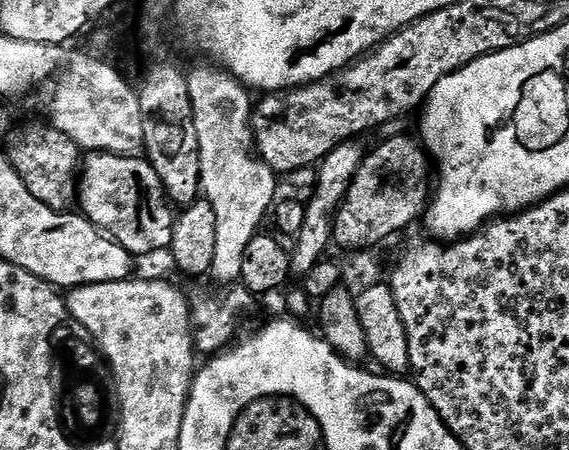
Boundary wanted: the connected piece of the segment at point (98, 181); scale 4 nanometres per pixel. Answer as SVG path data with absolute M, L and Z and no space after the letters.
M113 152L87 153L78 169L78 208L90 223L107 232L127 252L131 252L133 257L148 256L151 252L162 251L163 248L164 251L171 249L173 205L169 201L158 174L154 174L154 166L150 166L147 159L139 155L119 156Z

